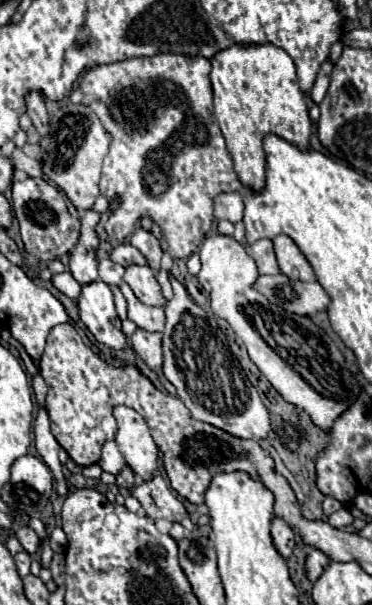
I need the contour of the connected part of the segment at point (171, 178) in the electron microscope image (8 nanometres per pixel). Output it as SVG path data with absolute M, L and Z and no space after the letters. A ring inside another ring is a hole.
M159 54L153 58L101 64L89 68L83 76L83 104L95 110L101 124L113 136L101 176L101 192L109 198L121 198L117 212L105 224L111 238L125 242L133 232L131 228L145 214L161 226L169 242L169 254L173 258L189 258L213 226L213 198L221 192L243 190L225 148L219 122L213 116L209 72L211 62L201 56ZM115 106L123 114L111 114L109 110Z

